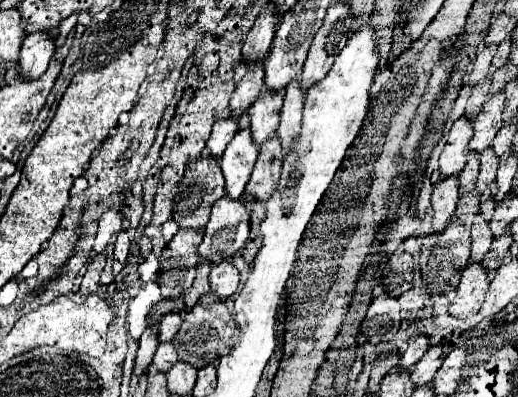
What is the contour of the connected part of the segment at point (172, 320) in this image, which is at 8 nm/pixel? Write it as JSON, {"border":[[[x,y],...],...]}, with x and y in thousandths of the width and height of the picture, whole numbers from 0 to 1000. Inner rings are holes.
{"border":[[[320,788],[309,809],[309,859],[332,859],[347,819],[351,819],[347,788]]]}

